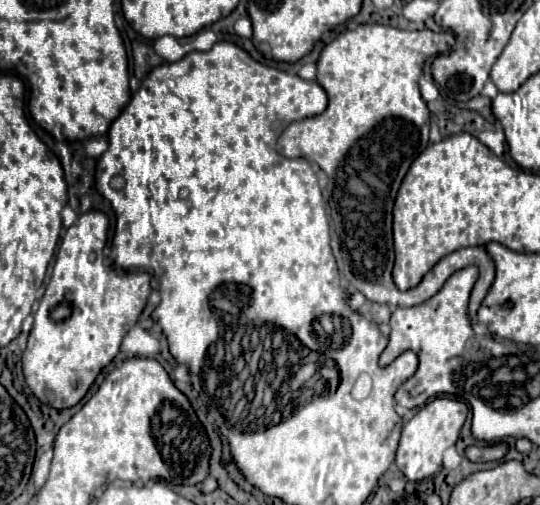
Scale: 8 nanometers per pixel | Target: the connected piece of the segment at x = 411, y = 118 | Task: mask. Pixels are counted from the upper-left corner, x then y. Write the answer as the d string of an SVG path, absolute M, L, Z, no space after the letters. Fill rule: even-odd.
M378 23L358 25L354 31L340 33L324 47L318 59L316 79L324 91L328 91L328 109L322 115L288 125L278 137L276 149L290 159L304 157L314 161L328 175L328 203L342 217L344 277L354 289L362 291L362 295L374 303L412 307L436 295L454 271L478 265L480 277L472 289L468 306L468 317L474 317L494 281L494 261L484 247L466 247L446 255L416 289L400 291L392 281L394 197L412 161L428 145L430 111L420 95L418 79L424 61L435 57L430 55L441 53L438 46L445 50L448 43L452 48L453 41L454 36L445 31L404 31ZM440 40L444 43L438 44Z

